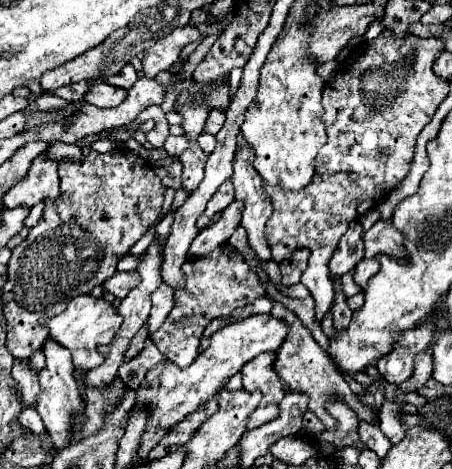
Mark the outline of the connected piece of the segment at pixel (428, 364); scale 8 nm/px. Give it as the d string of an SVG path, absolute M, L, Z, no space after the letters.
M424 350L416 356L414 360L414 370L412 370L412 376L402 382L398 388L400 392L416 392L418 388L422 388L430 376L432 376L432 370L434 370L434 358L432 358L432 352L430 350Z

